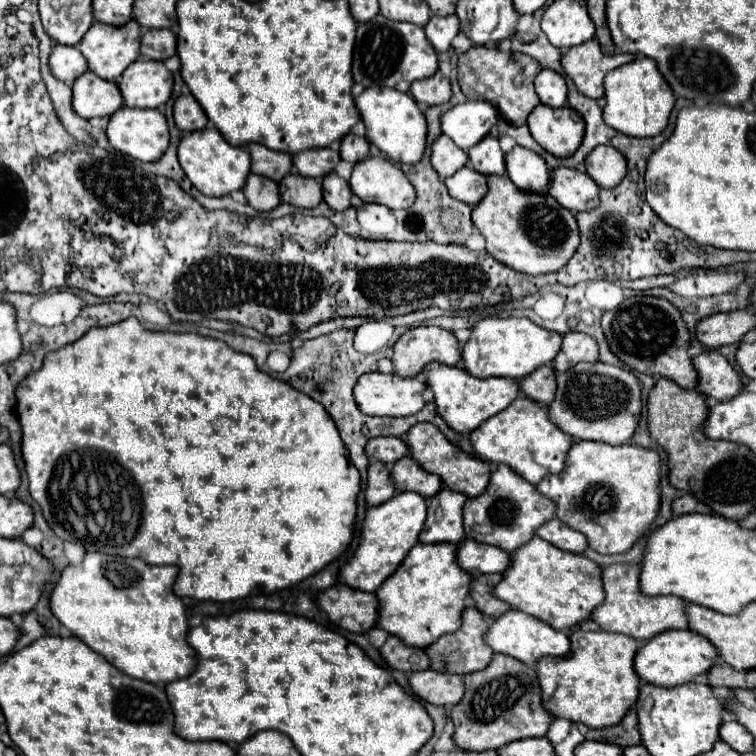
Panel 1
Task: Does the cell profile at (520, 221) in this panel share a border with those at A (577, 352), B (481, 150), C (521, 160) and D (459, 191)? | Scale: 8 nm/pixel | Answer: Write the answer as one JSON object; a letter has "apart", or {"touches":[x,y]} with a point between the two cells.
{"A":"apart","B":{"touches":[496,174]},"C":{"touches":[523,189]},"D":{"touches":[486,192]}}

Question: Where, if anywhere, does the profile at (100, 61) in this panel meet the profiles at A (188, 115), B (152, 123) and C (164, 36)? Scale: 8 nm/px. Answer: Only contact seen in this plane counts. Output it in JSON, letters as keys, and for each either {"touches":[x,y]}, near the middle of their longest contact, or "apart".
{"A":"apart","B":"apart","C":{"touches":[141,42]}}

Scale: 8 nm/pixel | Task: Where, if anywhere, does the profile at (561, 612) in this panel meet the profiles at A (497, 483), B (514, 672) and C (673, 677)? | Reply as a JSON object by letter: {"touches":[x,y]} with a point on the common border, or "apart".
{"A":{"touches":[522,544]},"B":"apart","C":"apart"}

